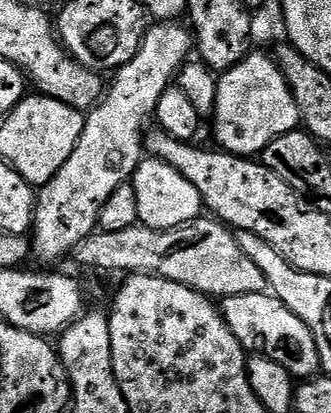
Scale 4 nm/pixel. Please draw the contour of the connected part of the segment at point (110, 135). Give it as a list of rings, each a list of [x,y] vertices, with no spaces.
[[[178,21],[151,24],[140,43],[140,51],[136,51],[132,60],[119,67],[113,74],[114,82],[111,85],[109,82],[101,101],[85,114],[84,131],[72,155],[68,155],[68,163],[64,163],[64,167],[60,167],[60,171],[52,175],[47,185],[37,190],[32,226],[32,253],[35,258],[58,261],[65,253],[66,256],[73,254],[74,248],[88,234],[98,229],[98,212],[104,203],[108,203],[108,195],[112,195],[112,191],[116,191],[120,183],[133,178],[138,164],[144,159],[144,134],[148,129],[146,120],[154,117],[160,95],[164,95],[164,91],[171,88],[178,70],[186,64],[192,53],[192,33],[183,25]]]

